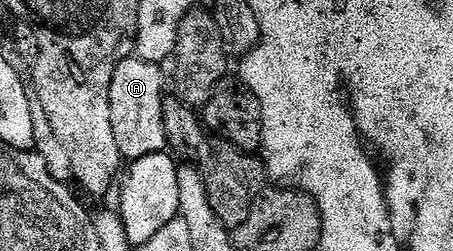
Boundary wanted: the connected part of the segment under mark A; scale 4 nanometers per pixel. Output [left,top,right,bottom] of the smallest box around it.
[110,58,168,161]

